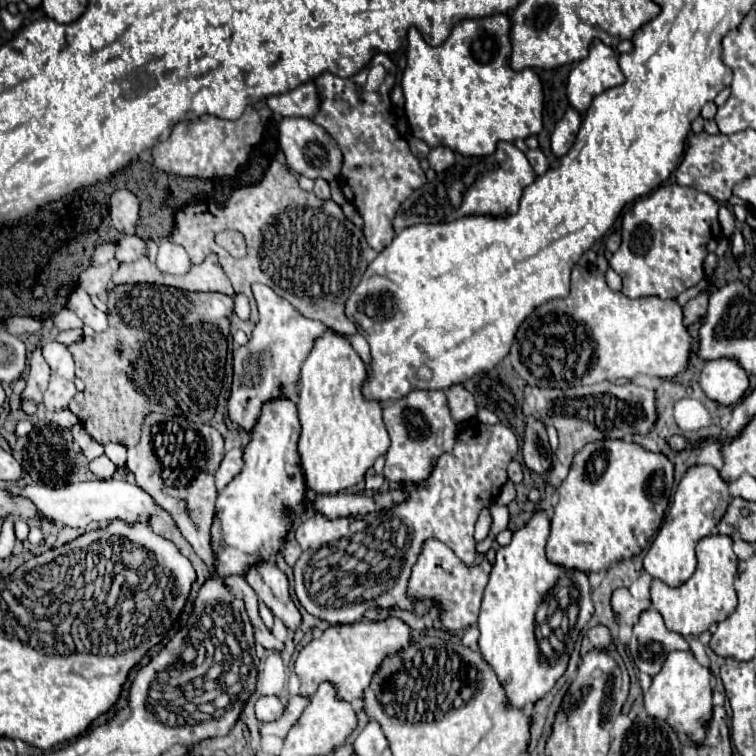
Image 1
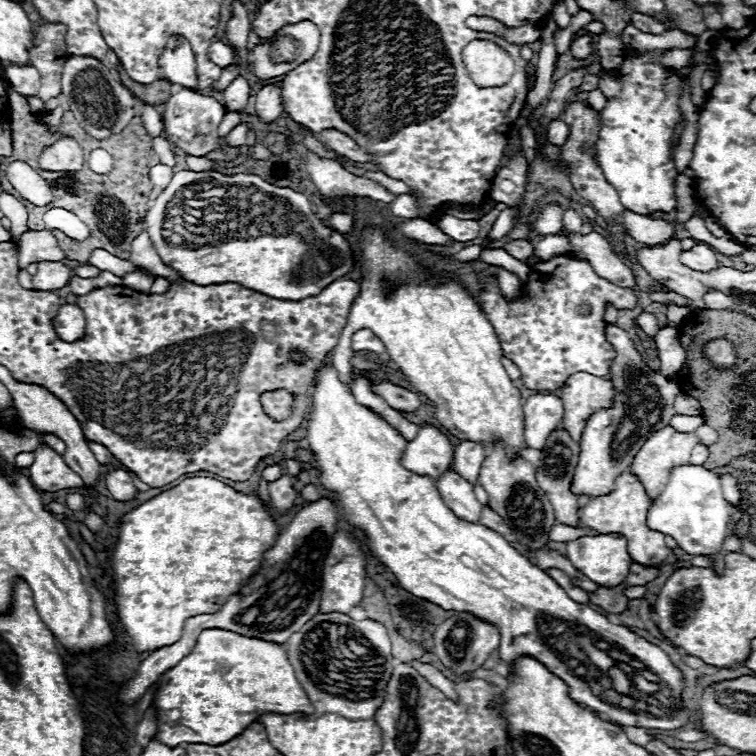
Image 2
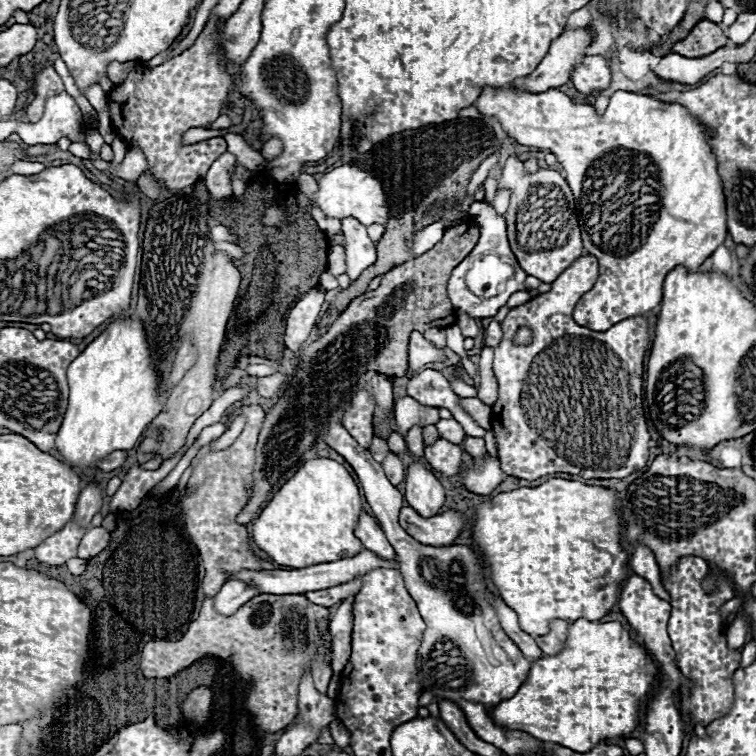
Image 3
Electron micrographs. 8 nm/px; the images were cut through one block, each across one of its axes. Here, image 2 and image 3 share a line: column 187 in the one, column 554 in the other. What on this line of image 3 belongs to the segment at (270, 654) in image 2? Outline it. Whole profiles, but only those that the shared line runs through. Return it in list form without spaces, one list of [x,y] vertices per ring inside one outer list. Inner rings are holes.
[[[578,618],[568,628],[568,640],[560,654],[544,656],[532,662],[526,684],[510,700],[502,700],[492,710],[492,720],[498,726],[524,730],[542,742],[554,742],[574,752],[590,752],[598,742],[626,738],[632,734],[646,712],[652,692],[658,684],[660,668],[654,658],[630,636],[628,628],[620,622],[592,622]]]

